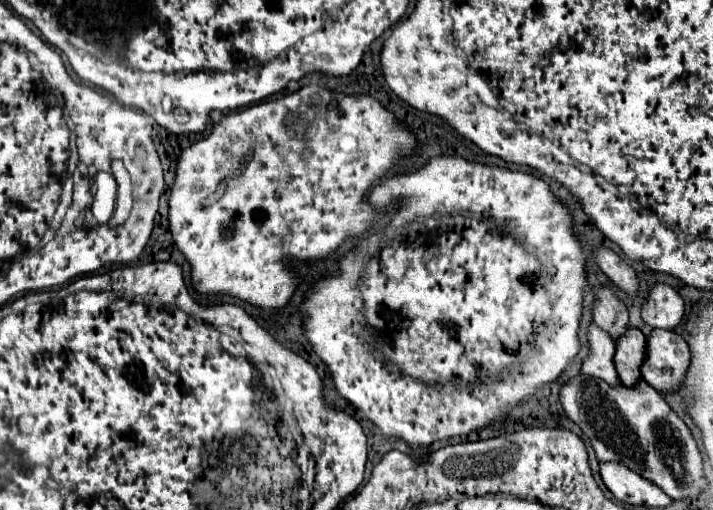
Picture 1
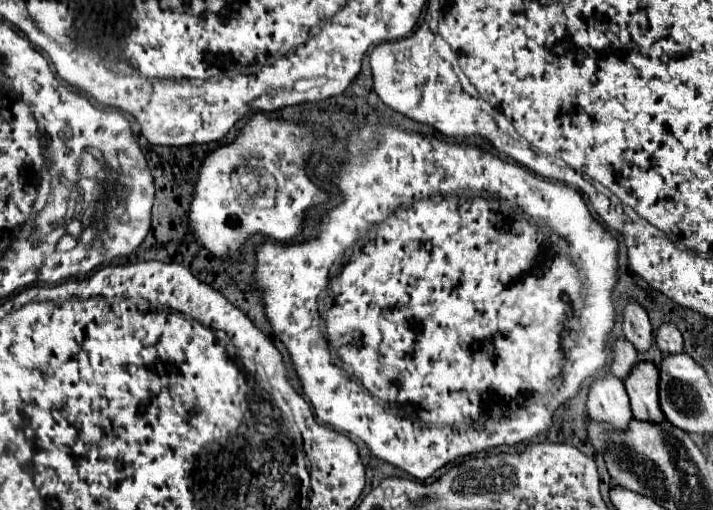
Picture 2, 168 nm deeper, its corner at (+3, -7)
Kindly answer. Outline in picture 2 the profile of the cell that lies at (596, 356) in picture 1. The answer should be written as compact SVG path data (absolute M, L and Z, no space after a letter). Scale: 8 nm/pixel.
M605 375L591 385L587 411L593 421L609 423L617 433L625 433L629 419L633 419L625 385L613 375Z

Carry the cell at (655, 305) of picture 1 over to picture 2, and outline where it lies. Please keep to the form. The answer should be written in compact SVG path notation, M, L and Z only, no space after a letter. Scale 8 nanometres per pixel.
M665 323L659 327L657 333L657 347L665 353L665 355L675 355L675 353L683 353L683 337L679 333L679 329L671 323Z

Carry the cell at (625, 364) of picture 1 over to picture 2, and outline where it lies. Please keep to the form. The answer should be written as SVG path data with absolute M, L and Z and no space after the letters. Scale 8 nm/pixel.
M639 363L625 381L633 417L647 423L663 423L665 415L659 407L659 369L653 363Z

